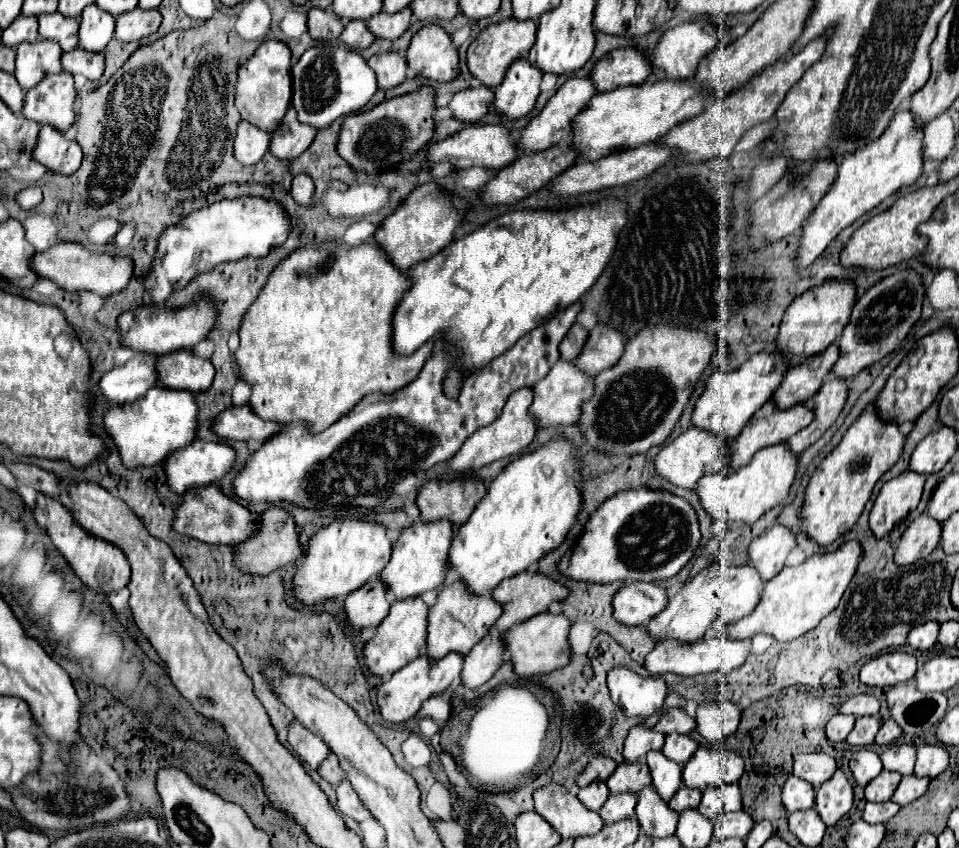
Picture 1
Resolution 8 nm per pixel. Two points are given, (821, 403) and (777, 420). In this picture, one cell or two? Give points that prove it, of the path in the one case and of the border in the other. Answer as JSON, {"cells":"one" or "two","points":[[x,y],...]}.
{"cells":"two","points":[[786,443],[787,439],[796,435],[811,423],[813,414],[806,404]]}

